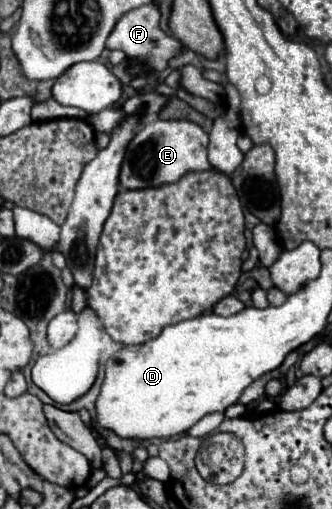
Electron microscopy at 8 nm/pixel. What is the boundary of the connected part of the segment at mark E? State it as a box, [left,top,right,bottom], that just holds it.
[119,120,211,190]

